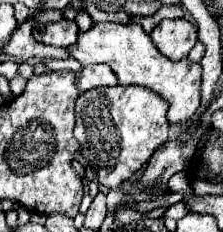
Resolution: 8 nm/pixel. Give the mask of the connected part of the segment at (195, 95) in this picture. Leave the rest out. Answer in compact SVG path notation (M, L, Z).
M94 22L92 28L82 32L78 36L78 42L68 46L66 52L78 60L82 66L88 64L108 64L114 74L118 76L118 82L122 86L138 84L146 86L154 92L158 92L164 100L168 100L168 120L170 124L186 122L194 116L196 108L200 106L200 76L202 68L196 62L190 62L188 58L182 58L178 62L168 60L158 52L150 36L142 30L138 24L118 24L118 22Z

